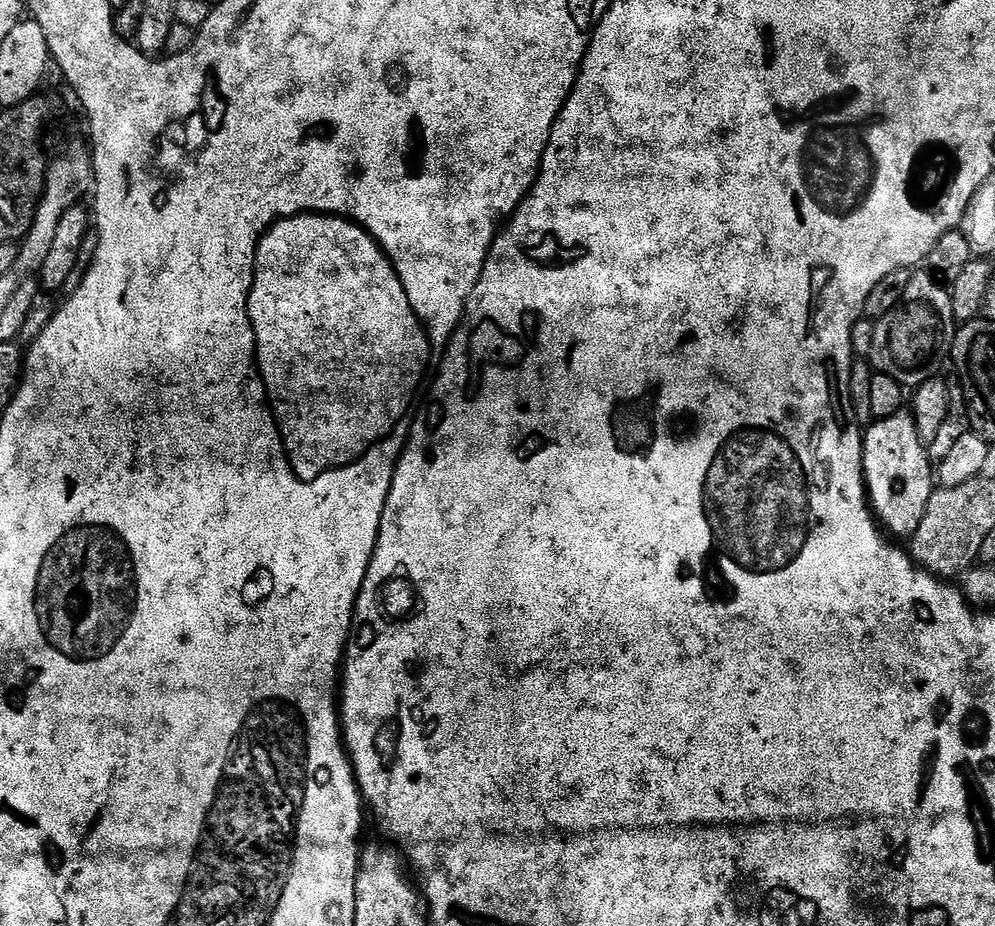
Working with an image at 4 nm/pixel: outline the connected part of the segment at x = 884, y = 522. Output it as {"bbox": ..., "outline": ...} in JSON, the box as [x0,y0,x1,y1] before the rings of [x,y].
{"bbox":[864,411,934,538],"outline":[[[907,411],[895,412],[890,418],[876,420],[869,428],[866,428],[864,432],[864,487],[868,489],[868,503],[885,533],[893,532],[896,536],[910,538],[918,530],[934,491],[934,464],[928,459],[928,449],[924,441],[918,438],[915,418]]]}

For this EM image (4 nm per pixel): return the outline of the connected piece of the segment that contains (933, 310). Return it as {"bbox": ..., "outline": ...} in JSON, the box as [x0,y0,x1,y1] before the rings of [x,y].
{"bbox":[872,271,958,390],"outline":[[[917,271],[912,281],[906,286],[904,299],[894,310],[890,310],[878,321],[875,321],[872,332],[872,364],[876,372],[894,378],[905,389],[915,390],[922,382],[937,375],[944,364],[944,359],[949,359],[952,351],[952,341],[956,339],[958,321],[954,314],[951,291],[937,277],[927,271]]]}

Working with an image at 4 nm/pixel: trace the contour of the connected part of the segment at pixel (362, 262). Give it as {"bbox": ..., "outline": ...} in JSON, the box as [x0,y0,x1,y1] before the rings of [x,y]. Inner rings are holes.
{"bbox":[248,214,434,482],"outline":[[[301,214],[298,216],[285,216],[284,219],[276,221],[267,232],[260,238],[260,245],[256,248],[256,269],[252,279],[252,288],[248,291],[248,317],[254,330],[256,339],[256,367],[260,373],[261,380],[264,381],[264,391],[268,393],[268,406],[272,409],[272,415],[276,417],[276,428],[280,431],[280,441],[284,444],[284,452],[288,455],[288,465],[292,467],[292,472],[302,482],[316,480],[323,472],[329,472],[335,468],[345,468],[347,464],[353,464],[359,456],[365,456],[379,440],[389,436],[396,427],[405,419],[404,415],[408,412],[408,407],[412,404],[412,395],[416,392],[416,387],[420,384],[420,379],[424,376],[424,371],[428,368],[428,359],[434,352],[434,346],[428,340],[428,334],[423,324],[414,314],[410,306],[410,298],[406,298],[406,290],[394,270],[394,266],[388,261],[388,255],[384,249],[377,244],[376,240],[359,224],[342,216],[331,214]]]}

